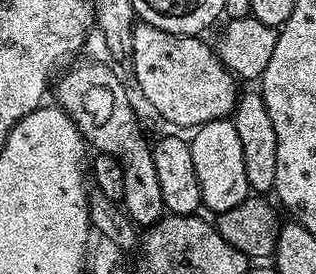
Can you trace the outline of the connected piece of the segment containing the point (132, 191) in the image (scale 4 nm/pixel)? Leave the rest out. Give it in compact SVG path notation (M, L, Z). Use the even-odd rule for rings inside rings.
M69 66L69 71L60 80L55 80L55 102L72 118L74 125L82 133L85 144L91 150L93 147L93 152L109 155L119 161L124 186L122 210L137 228L147 229L166 215L149 140L144 140L145 132L131 109L129 90L120 84L120 79L111 71L111 66L86 66L90 67Z

